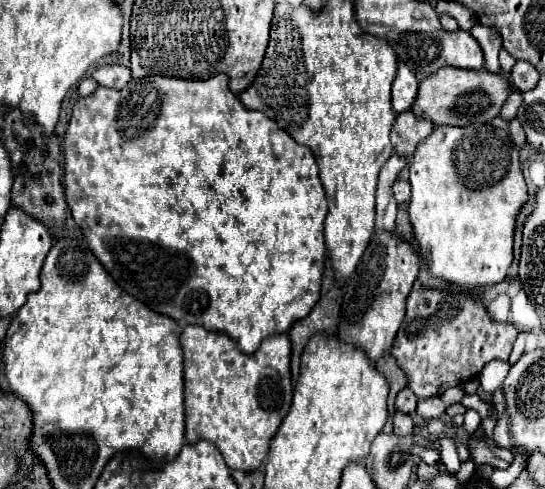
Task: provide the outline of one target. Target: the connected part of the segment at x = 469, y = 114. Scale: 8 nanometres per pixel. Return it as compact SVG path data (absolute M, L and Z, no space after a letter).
M441 68L419 84L411 112L421 120L431 120L435 126L465 126L477 122L491 122L499 114L507 96L509 82L503 76L489 76L485 68L481 70Z

